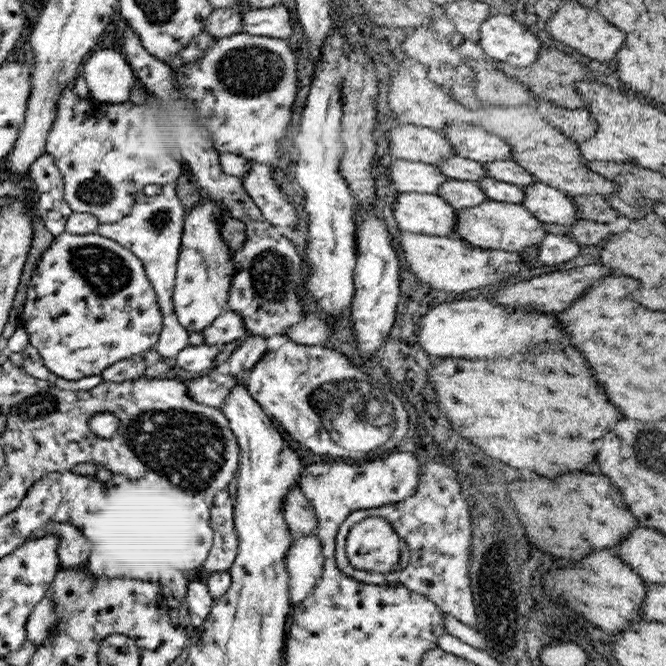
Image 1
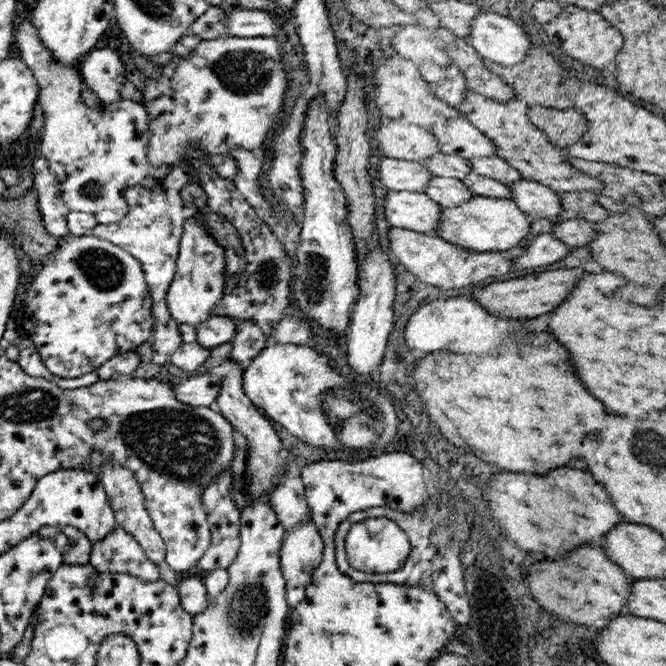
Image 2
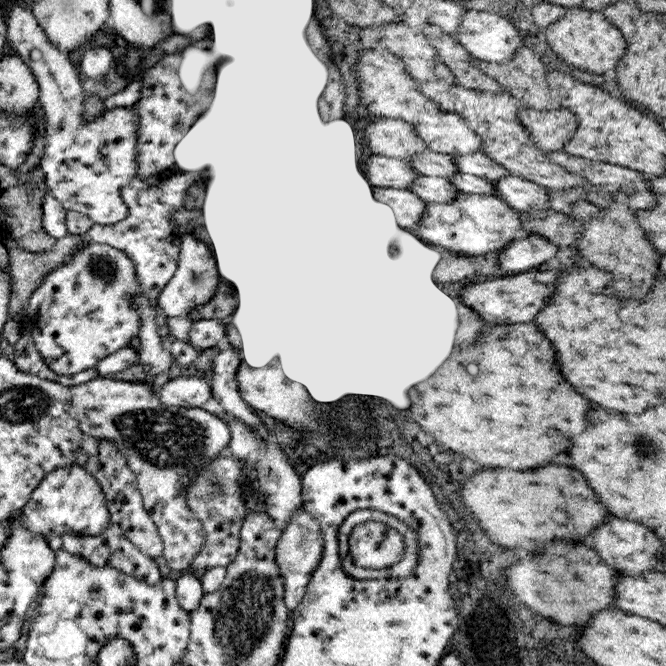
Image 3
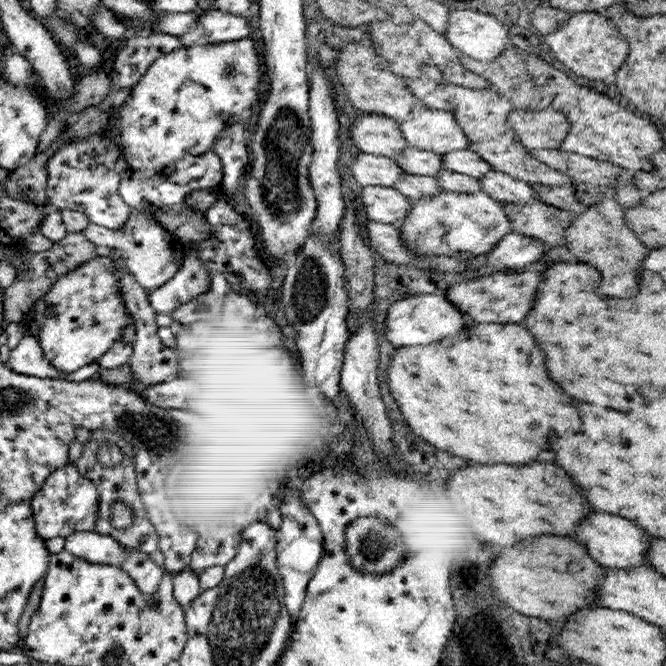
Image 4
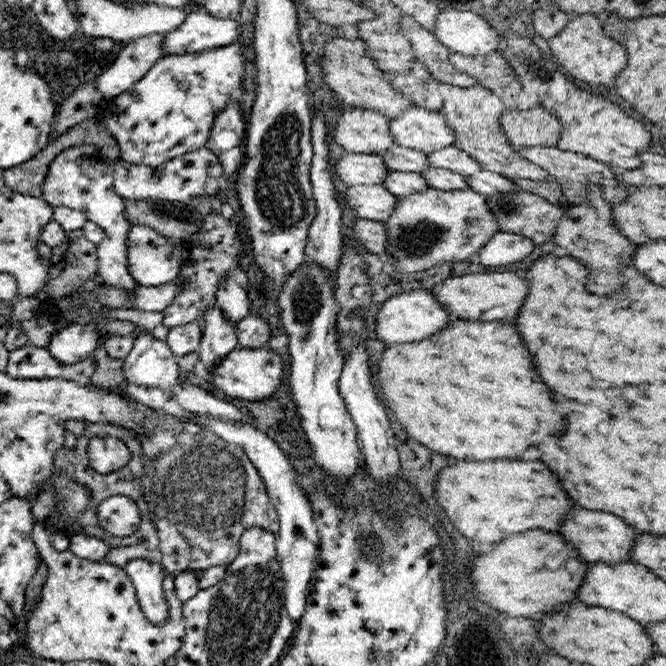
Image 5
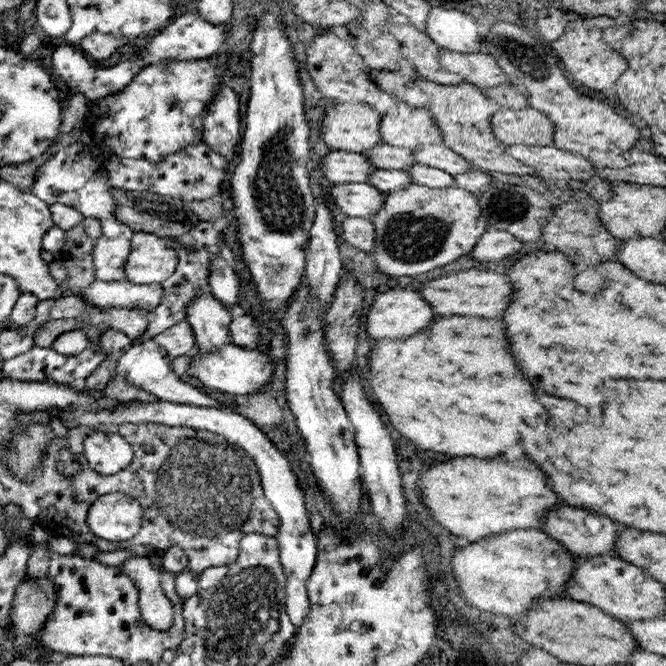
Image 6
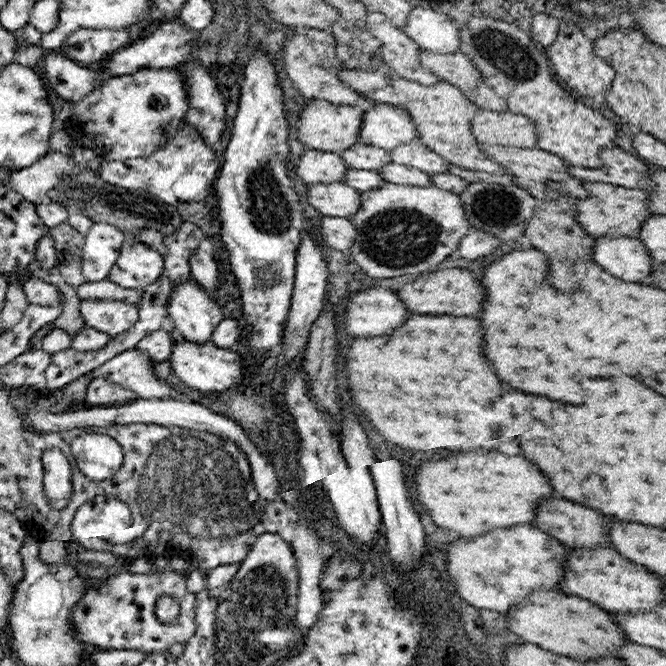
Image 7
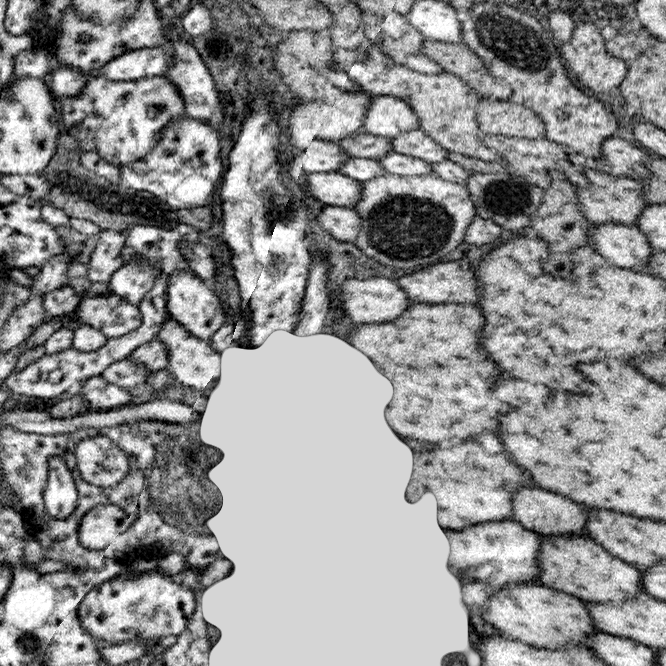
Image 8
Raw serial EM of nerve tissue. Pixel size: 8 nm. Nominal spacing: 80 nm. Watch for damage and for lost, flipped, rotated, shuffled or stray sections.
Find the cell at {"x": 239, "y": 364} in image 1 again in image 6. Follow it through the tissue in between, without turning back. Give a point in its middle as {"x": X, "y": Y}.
{"x": 225, "y": 285}

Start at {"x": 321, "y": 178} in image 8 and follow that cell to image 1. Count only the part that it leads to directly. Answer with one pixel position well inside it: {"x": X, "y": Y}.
{"x": 429, "y": 214}

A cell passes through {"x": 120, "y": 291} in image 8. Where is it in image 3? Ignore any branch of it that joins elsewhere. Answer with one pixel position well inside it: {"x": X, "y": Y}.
{"x": 151, "y": 239}

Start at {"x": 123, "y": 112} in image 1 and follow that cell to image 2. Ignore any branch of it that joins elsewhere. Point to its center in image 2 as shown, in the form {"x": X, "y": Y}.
{"x": 97, "y": 153}

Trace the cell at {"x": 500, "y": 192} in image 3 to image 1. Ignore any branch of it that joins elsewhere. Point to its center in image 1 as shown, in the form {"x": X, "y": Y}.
{"x": 549, "y": 204}

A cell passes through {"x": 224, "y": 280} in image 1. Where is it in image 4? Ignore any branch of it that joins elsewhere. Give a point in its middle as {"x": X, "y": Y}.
{"x": 196, "y": 281}

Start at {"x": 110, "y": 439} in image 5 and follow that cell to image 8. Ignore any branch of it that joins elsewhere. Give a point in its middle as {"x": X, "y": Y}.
{"x": 102, "y": 464}

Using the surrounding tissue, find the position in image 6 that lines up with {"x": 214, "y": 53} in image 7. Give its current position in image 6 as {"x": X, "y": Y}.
{"x": 224, "y": 51}

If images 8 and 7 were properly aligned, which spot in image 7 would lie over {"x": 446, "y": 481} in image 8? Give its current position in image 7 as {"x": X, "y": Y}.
{"x": 452, "y": 485}

